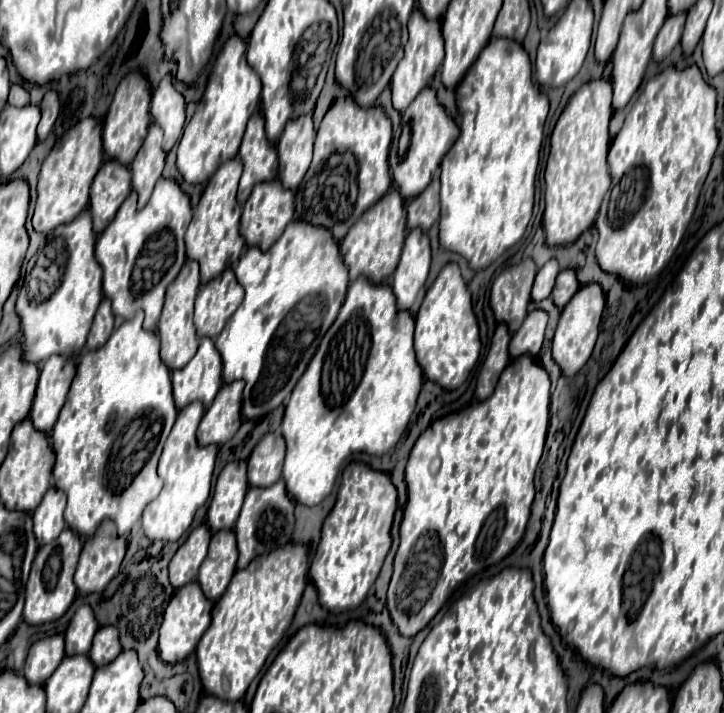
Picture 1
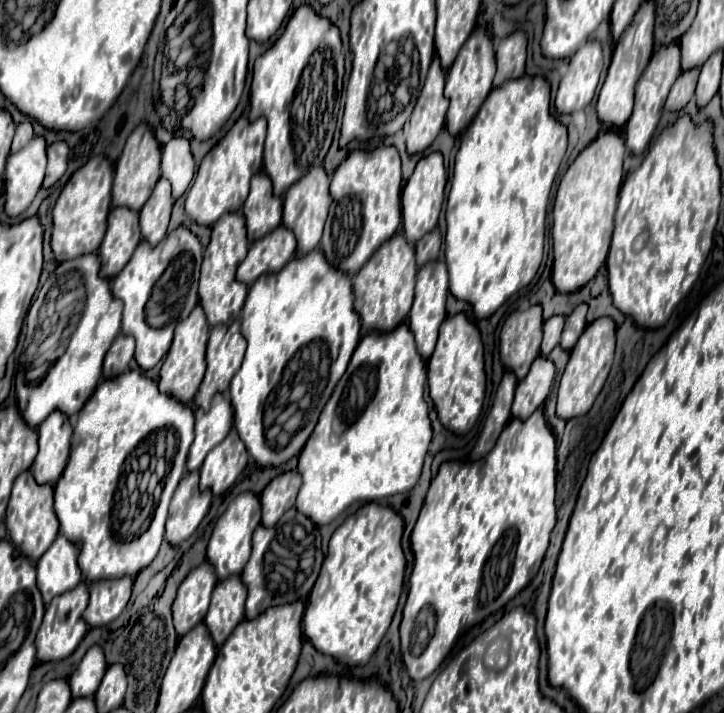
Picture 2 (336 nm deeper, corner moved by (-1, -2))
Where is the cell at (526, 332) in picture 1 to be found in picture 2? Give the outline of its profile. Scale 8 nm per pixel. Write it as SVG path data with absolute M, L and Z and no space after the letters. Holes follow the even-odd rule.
M539 354L537 360L533 360L525 380L519 380L519 384L515 388L513 416L519 420L529 418L533 414L533 410L545 402L553 378L555 378L553 362Z

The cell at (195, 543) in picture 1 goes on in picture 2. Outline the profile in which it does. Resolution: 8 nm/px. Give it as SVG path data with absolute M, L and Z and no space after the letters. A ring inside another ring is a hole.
M203 562L193 568L179 584L173 604L173 622L179 636L189 632L195 624L203 622L215 582L217 576L213 576L213 568L209 568L209 562Z

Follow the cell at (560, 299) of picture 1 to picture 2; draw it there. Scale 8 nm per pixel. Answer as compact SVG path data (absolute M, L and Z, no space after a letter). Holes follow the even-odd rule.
M579 304L567 318L565 318L565 328L561 334L561 346L565 350L571 350L577 342L577 338L581 336L583 328L585 328L585 314L587 314L587 304Z

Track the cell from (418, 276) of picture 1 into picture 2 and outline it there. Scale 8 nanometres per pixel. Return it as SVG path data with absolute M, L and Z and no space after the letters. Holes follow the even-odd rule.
M427 262L417 270L417 282L415 282L415 300L413 300L413 308L409 310L409 328L415 336L415 344L417 344L417 352L429 360L429 356L433 354L435 348L435 340L437 340L437 330L441 326L441 322L445 320L447 312L445 312L445 300L447 300L447 292L449 292L449 278L447 278L447 264L445 262Z

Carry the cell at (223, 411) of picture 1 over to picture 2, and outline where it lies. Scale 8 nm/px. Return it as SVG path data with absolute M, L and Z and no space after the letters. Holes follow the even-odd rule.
M233 428L229 436L221 444L217 444L217 448L209 452L209 456L205 456L205 464L201 466L201 490L209 488L217 496L223 494L235 484L247 460L249 454L245 450L245 444Z

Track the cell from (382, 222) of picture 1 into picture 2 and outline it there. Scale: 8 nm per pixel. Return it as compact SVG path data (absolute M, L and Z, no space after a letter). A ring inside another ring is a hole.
M403 234L391 236L377 252L365 262L361 272L353 276L353 290L357 298L357 312L361 316L361 330L367 334L371 330L387 332L397 324L405 322L411 302L413 302L413 286L415 286L415 248L405 240Z

